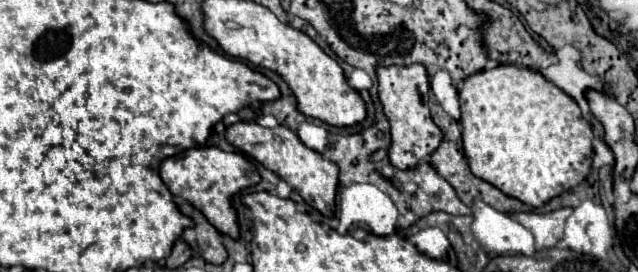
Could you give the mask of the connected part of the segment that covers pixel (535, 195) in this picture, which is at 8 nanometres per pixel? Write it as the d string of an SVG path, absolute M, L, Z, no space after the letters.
M502 64L492 70L482 70L468 76L458 96L462 110L462 144L470 170L474 176L500 188L504 194L538 208L562 192L578 186L590 174L594 154L592 128L582 118L578 104L540 72Z

